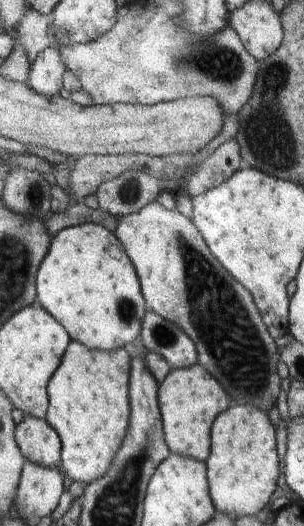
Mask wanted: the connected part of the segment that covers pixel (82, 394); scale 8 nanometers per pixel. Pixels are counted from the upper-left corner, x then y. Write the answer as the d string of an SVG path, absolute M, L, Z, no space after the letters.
M70 341L61 366L49 380L49 410L45 419L61 437L63 474L72 482L90 484L102 478L116 456L130 420L130 348L120 350L88 350Z

